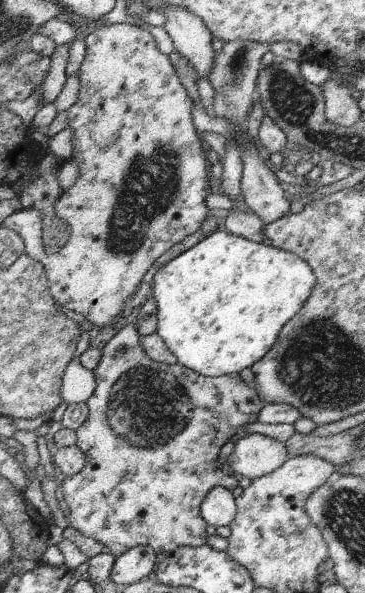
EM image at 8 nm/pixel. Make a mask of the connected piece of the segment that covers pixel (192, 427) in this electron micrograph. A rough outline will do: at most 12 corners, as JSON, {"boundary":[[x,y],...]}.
{"boundary":[[102,350],[69,526],[111,549],[207,542],[217,464],[264,402],[239,375]]}

